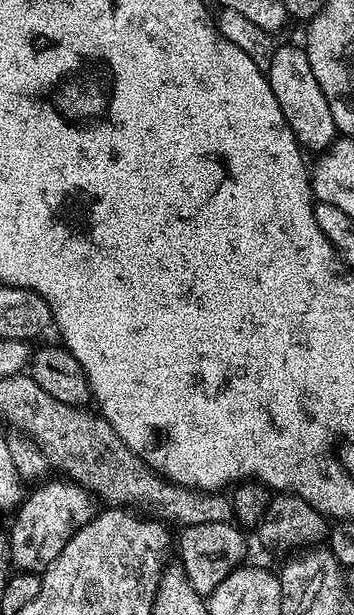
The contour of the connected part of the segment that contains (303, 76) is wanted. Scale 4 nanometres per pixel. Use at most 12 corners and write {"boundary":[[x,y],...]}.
{"boundary":[[301,44],[270,57],[272,95],[303,150],[338,128]]}

